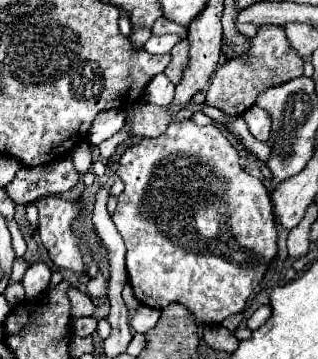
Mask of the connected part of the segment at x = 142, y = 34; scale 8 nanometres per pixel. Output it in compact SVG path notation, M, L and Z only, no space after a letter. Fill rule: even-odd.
M137 25L137 27L133 27L135 31L129 35L129 39L131 41L135 41L137 43L137 47L143 47L145 45L145 41L149 39L149 35L151 35L151 27L143 27L143 25Z

